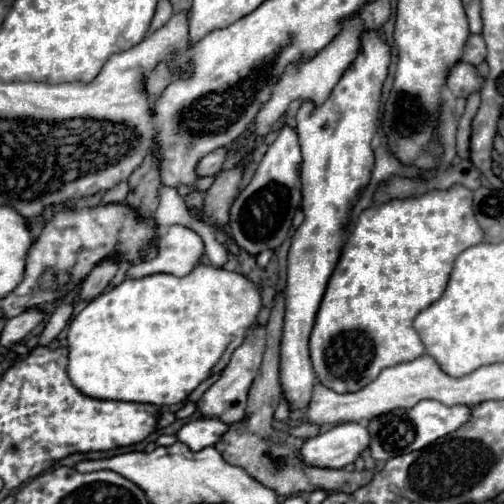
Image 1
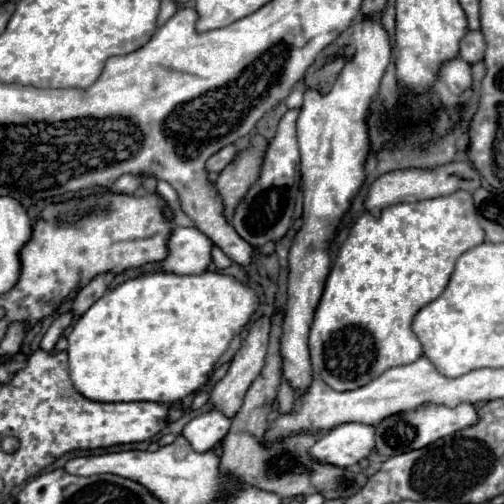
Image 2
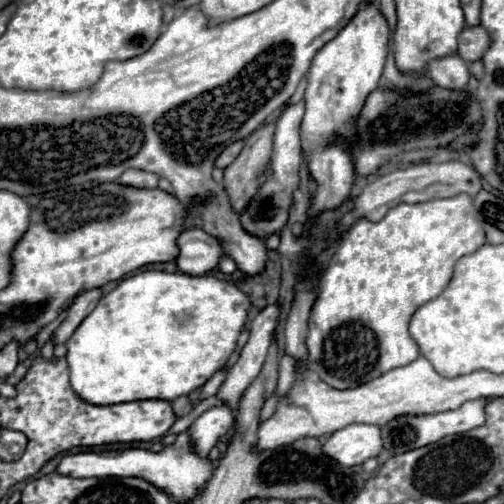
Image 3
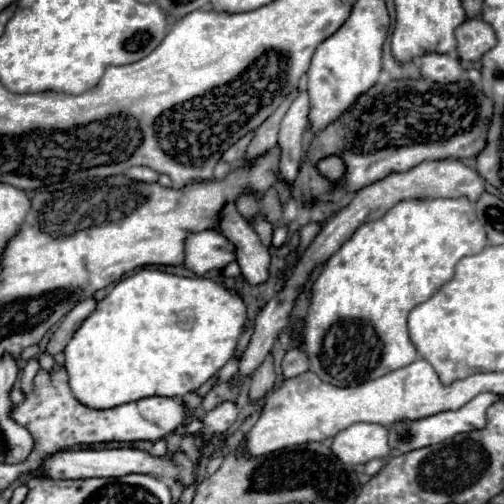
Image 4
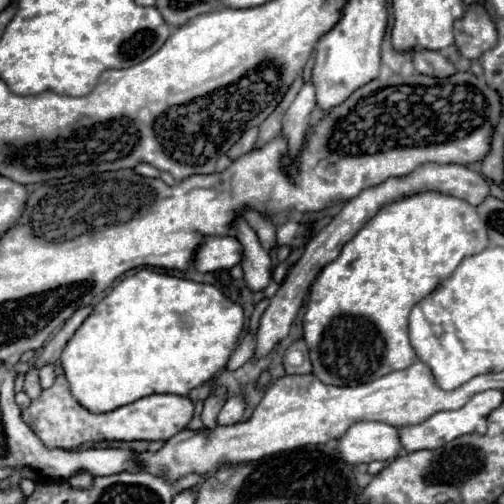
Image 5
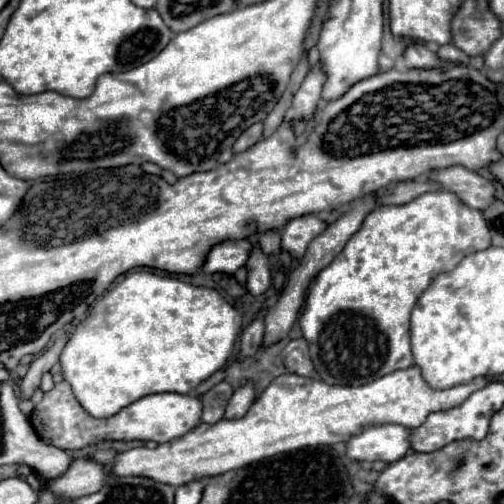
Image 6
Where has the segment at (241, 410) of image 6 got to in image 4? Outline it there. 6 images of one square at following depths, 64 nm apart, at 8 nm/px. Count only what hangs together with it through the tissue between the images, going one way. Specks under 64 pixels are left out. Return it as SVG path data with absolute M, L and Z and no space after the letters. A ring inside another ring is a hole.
M222 402L202 416L202 438L210 442L214 436L224 434L238 418L238 408L234 402Z

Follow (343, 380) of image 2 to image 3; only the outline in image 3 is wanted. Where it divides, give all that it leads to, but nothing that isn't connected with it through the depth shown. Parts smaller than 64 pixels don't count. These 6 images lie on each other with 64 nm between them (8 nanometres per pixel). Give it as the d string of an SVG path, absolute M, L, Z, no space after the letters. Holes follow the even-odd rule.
M458 194L420 204L398 204L388 210L380 222L360 218L342 238L342 244L318 282L318 298L308 326L308 368L314 370L332 388L356 388L380 374L406 366L420 356L420 348L408 332L412 314L428 300L440 296L452 278L458 258L484 246L484 228L472 212L472 198Z

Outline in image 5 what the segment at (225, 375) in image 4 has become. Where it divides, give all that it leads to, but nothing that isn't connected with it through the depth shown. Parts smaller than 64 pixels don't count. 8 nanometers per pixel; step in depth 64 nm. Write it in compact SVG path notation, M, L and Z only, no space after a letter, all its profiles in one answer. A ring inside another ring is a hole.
M246 334L246 336L240 340L238 348L234 350L234 354L230 356L230 360L228 360L228 364L226 364L226 370L228 370L228 372L234 372L234 370L238 370L244 362L248 362L248 360L252 358L252 354L254 354L254 346L256 346L254 334Z

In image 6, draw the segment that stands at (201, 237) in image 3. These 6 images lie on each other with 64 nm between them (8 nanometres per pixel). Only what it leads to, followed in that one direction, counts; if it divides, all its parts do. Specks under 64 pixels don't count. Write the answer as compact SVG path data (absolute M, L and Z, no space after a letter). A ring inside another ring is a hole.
M224 240L210 248L202 264L202 270L208 274L214 274L214 272L234 274L238 268L246 264L250 248L252 246L246 240Z

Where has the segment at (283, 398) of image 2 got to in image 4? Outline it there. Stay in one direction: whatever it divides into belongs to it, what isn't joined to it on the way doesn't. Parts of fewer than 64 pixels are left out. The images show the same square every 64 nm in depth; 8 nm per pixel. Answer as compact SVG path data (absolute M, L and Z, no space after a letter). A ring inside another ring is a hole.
M290 348L282 360L282 376L296 378L308 370L308 358L302 352L302 348Z

